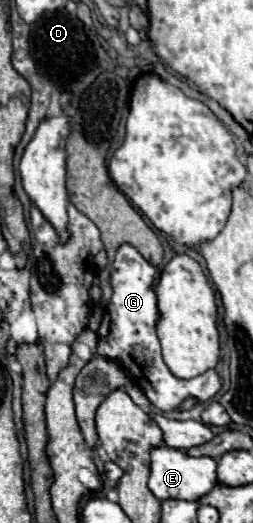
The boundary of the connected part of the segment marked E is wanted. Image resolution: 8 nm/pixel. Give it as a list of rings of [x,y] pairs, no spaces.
[[[158,447],[152,451],[152,463],[150,463],[150,491],[160,499],[184,499],[184,501],[198,501],[206,493],[212,491],[216,485],[216,461],[212,457],[188,457],[180,449],[170,447]]]

